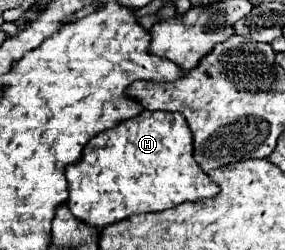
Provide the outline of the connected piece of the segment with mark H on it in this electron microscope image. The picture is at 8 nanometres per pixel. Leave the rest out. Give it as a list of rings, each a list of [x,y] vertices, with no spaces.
[[[150,112],[120,122],[118,126],[104,130],[90,138],[82,150],[82,158],[76,164],[66,166],[68,180],[68,206],[76,218],[94,228],[106,228],[126,216],[140,212],[162,212],[176,208],[182,202],[194,202],[198,198],[212,198],[220,192],[220,186],[202,172],[194,160],[192,132],[186,118],[180,112]]]

